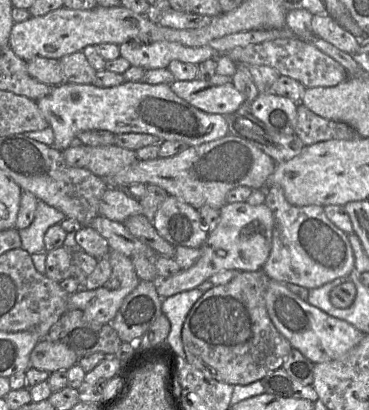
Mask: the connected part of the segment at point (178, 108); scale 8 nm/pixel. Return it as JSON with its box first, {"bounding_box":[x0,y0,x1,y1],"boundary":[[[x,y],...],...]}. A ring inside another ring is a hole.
{"bounding_box":[36,81,229,152],"boundary":[[[142,81],[124,82],[108,88],[91,84],[64,82],[52,87],[50,93],[36,101],[42,115],[53,129],[55,149],[63,152],[77,142],[77,135],[83,131],[106,130],[113,134],[146,133],[157,136],[161,141],[181,141],[188,146],[220,139],[229,134],[226,116],[206,113],[174,93],[170,84],[147,84]]]}

